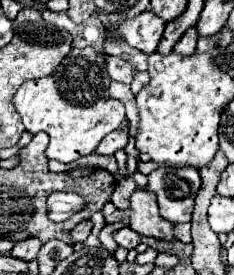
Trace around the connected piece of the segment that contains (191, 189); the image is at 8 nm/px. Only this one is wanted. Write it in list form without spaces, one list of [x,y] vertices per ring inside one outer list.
[[[158,168],[148,176],[144,190],[154,192],[160,200],[160,216],[172,224],[190,222],[194,210],[194,196],[200,188],[200,174],[196,168]]]

